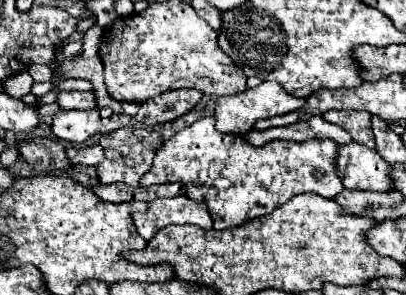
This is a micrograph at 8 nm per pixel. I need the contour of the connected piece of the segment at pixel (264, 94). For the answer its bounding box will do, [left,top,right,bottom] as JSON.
[215,81,305,135]

